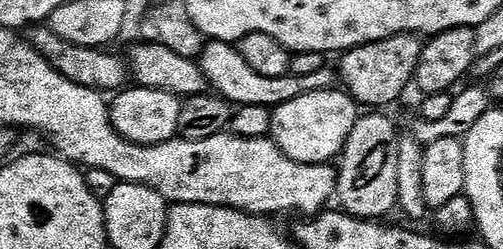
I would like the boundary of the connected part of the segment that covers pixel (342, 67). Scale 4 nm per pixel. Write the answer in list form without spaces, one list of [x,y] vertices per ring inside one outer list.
[[[396,33],[384,41],[374,41],[347,50],[342,54],[340,61],[343,62],[337,65],[337,73],[346,92],[350,93],[360,106],[387,107],[383,105],[393,104],[406,91],[407,84],[410,86],[414,82],[423,47],[424,42],[416,34]]]

